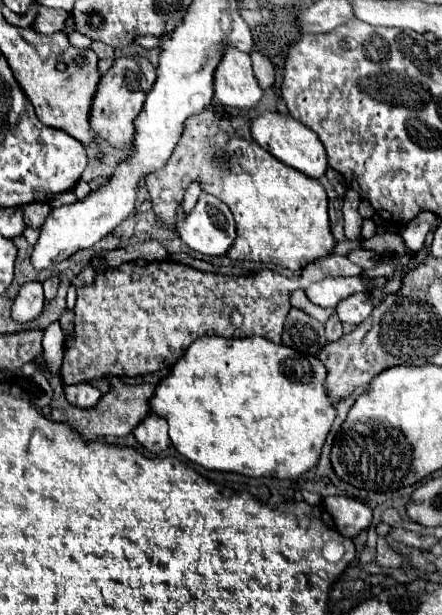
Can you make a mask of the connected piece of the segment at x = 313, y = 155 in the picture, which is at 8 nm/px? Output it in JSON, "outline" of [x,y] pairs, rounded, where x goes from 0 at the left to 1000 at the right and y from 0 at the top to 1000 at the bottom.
{"outline":[[[600,180],[586,190],[572,193],[568,200],[568,216],[572,226],[604,242],[618,255],[627,255],[636,265],[667,272],[672,278],[690,281],[695,288],[722,291],[726,285],[735,285],[740,278],[740,249],[731,233],[722,233],[722,223],[713,220],[713,213],[704,213],[695,203],[686,203],[681,197],[663,193],[658,187],[640,187],[627,180]]]}

